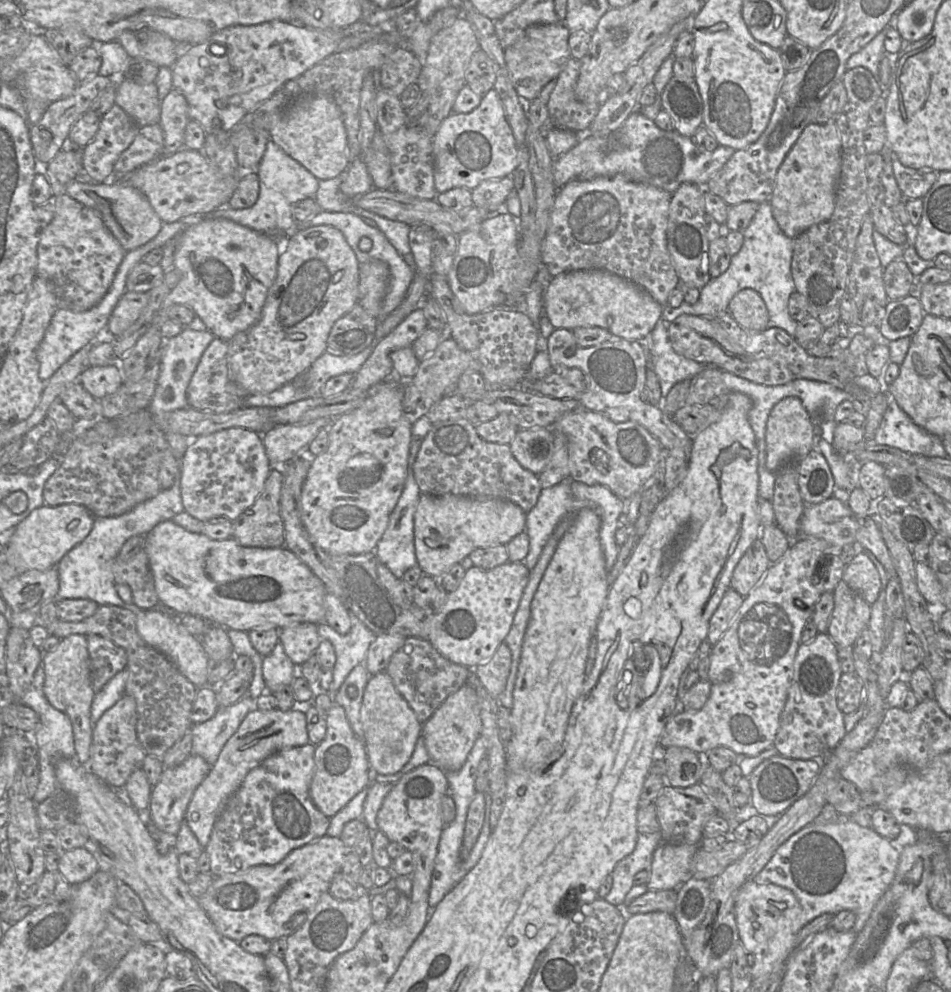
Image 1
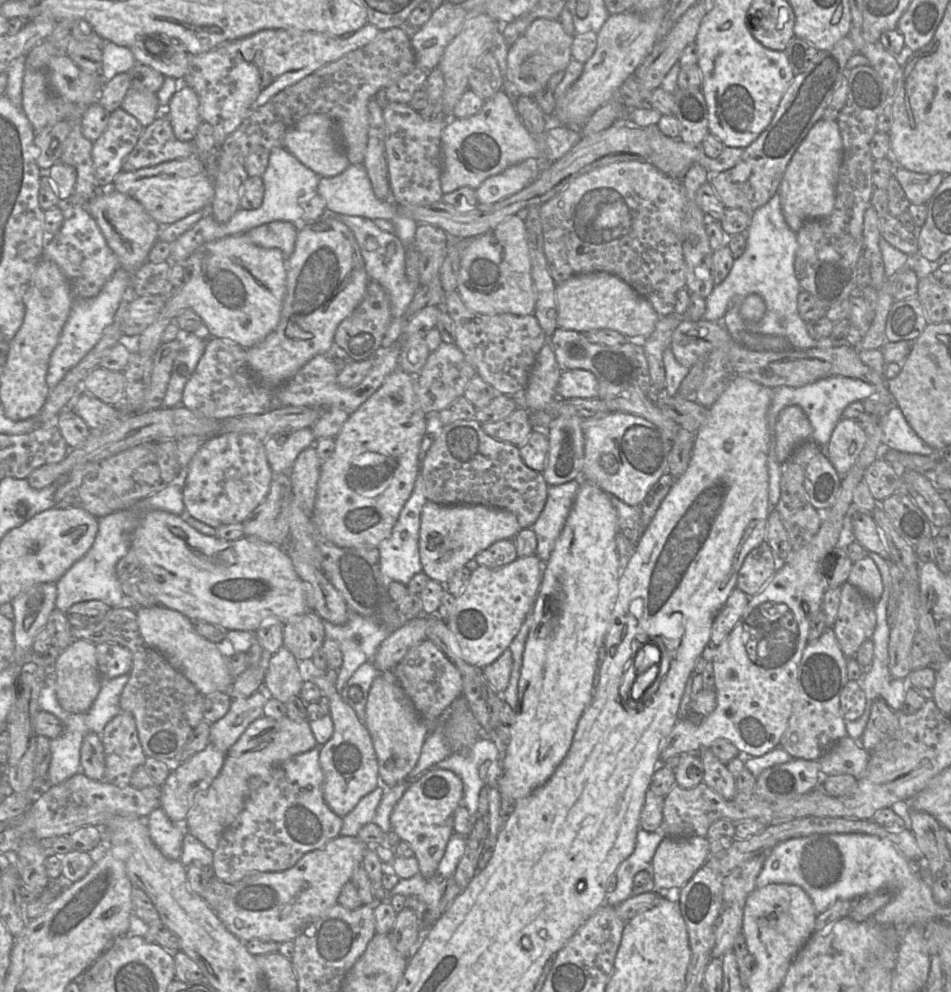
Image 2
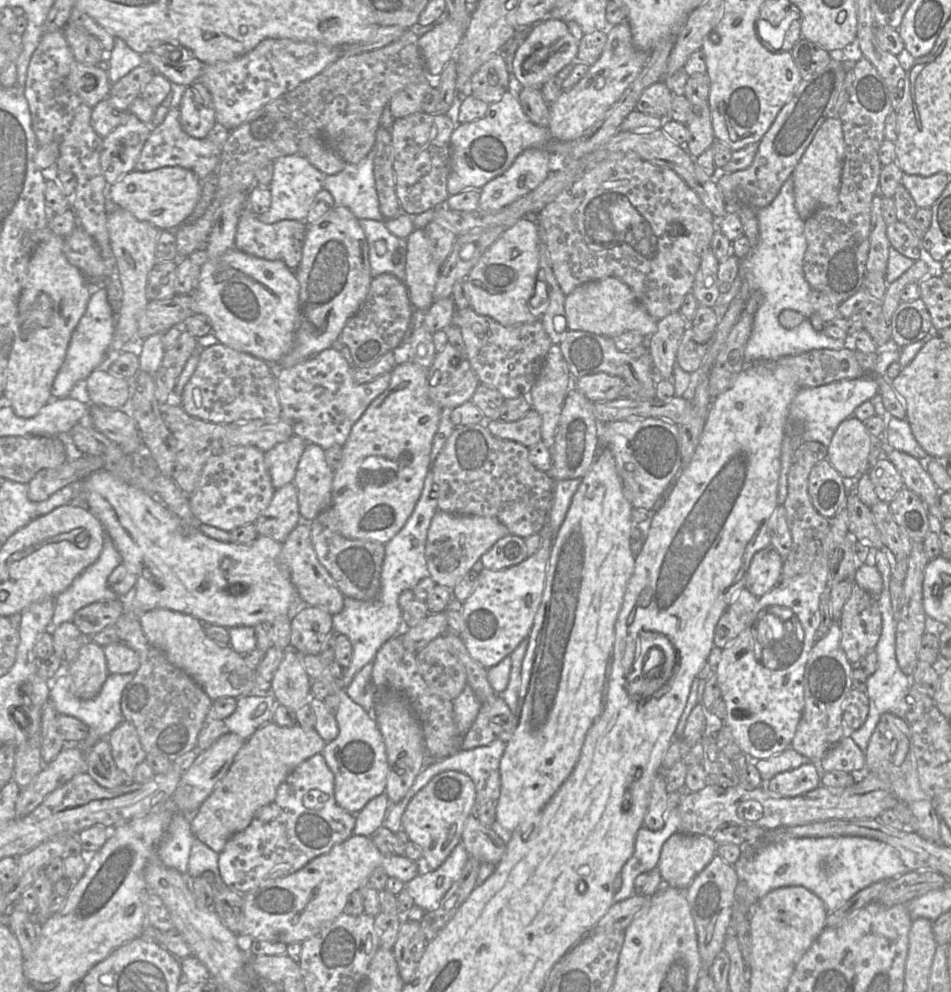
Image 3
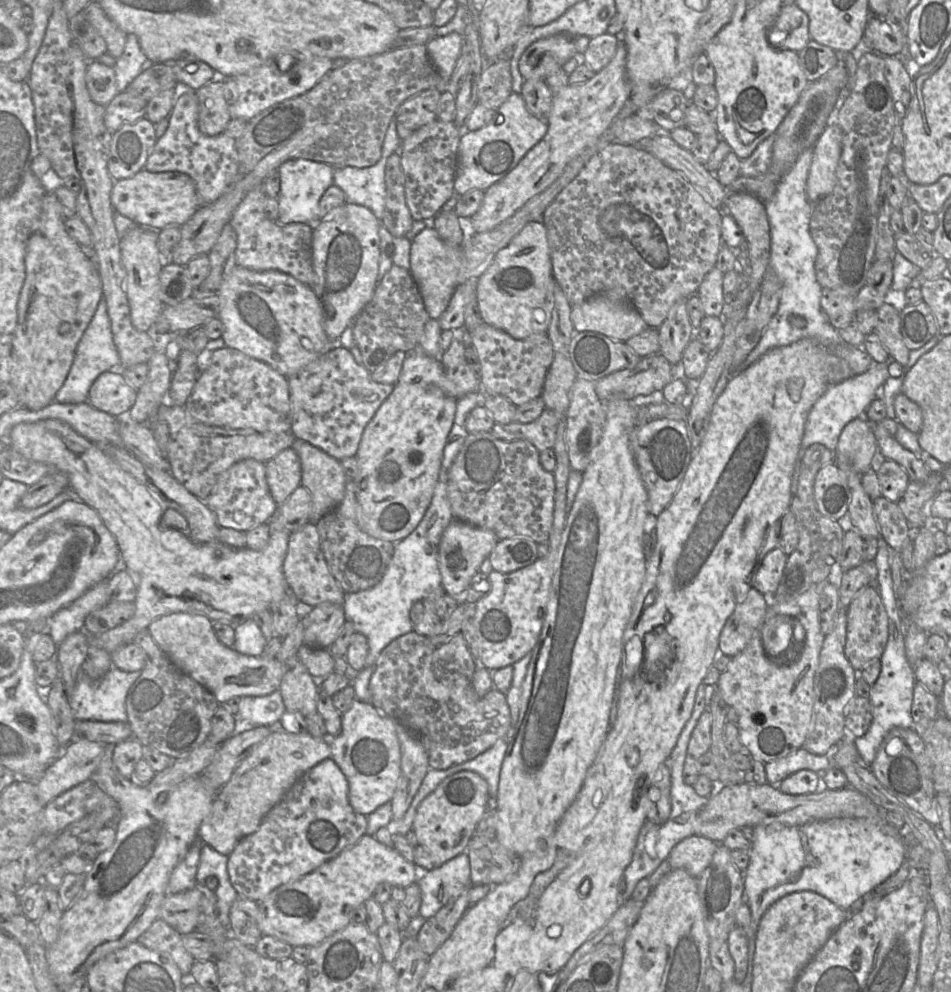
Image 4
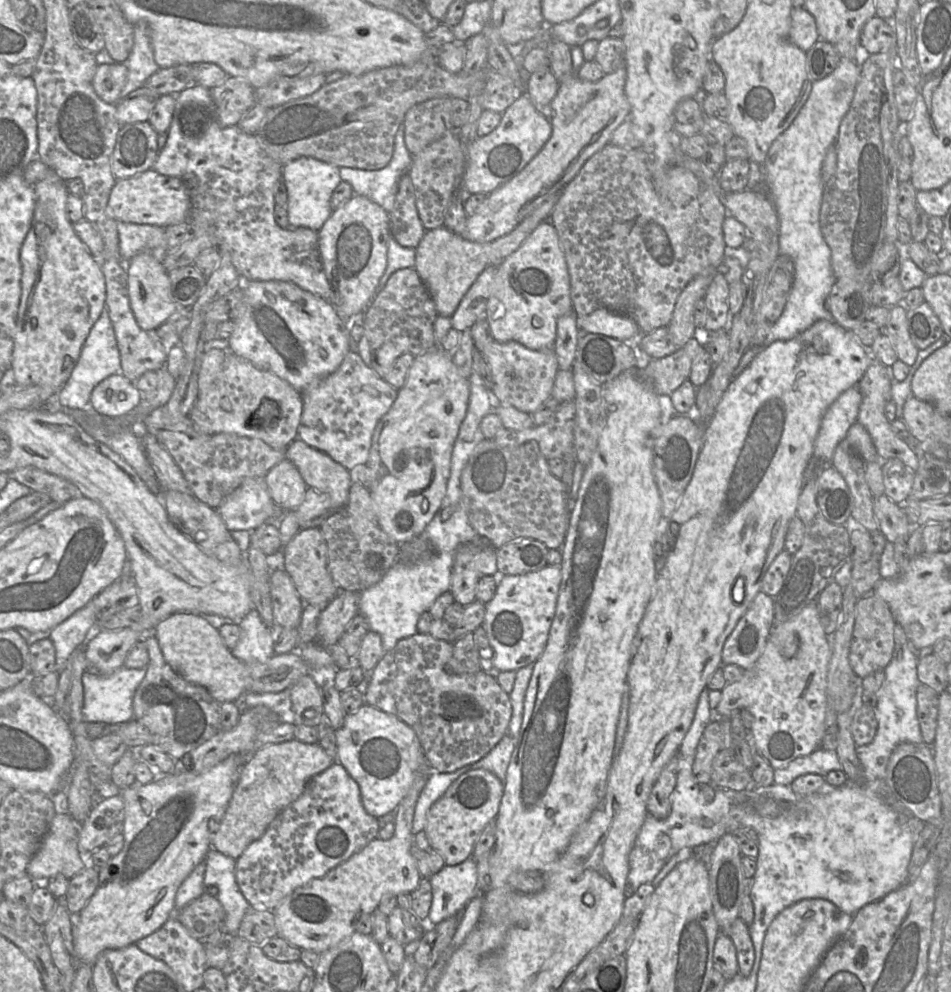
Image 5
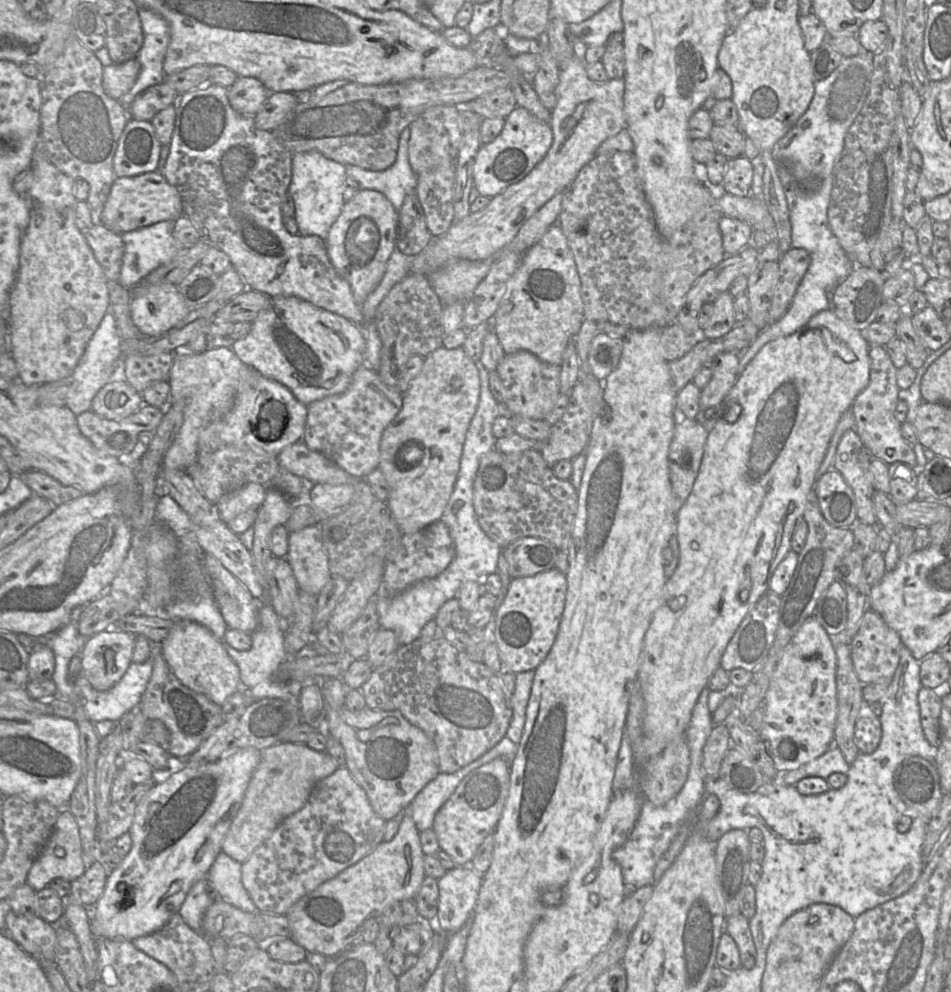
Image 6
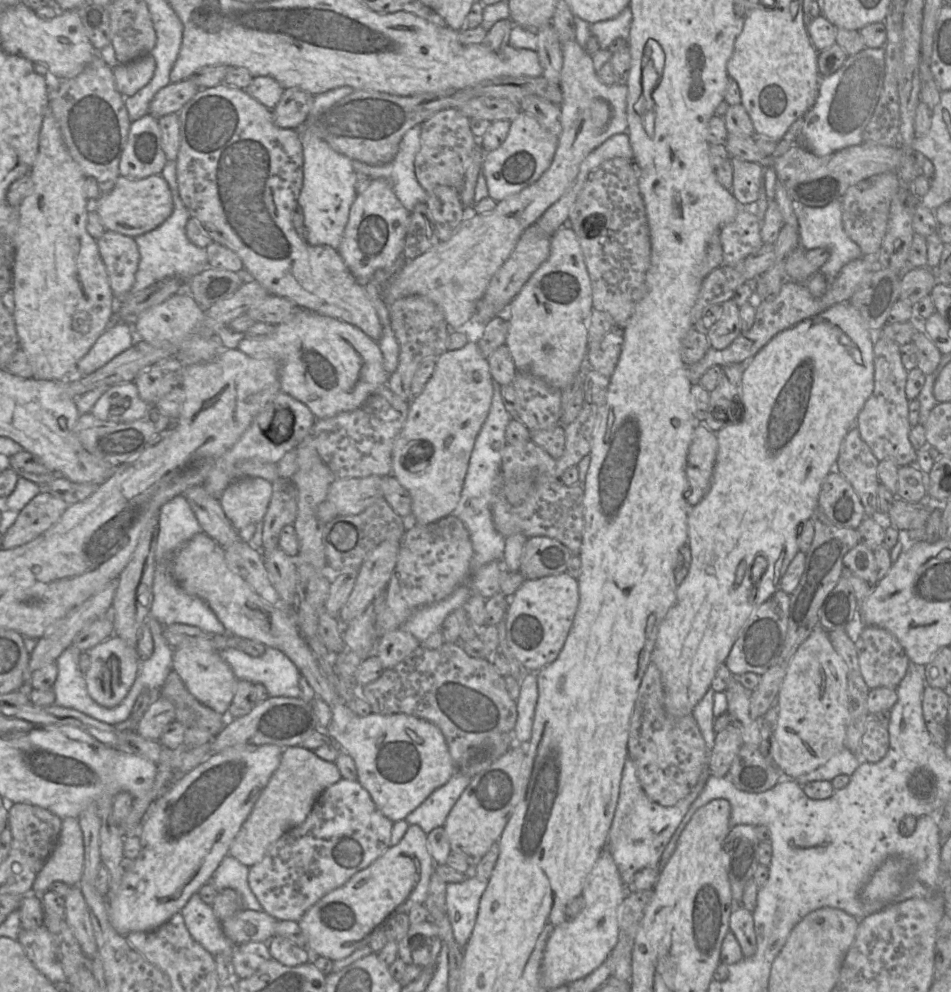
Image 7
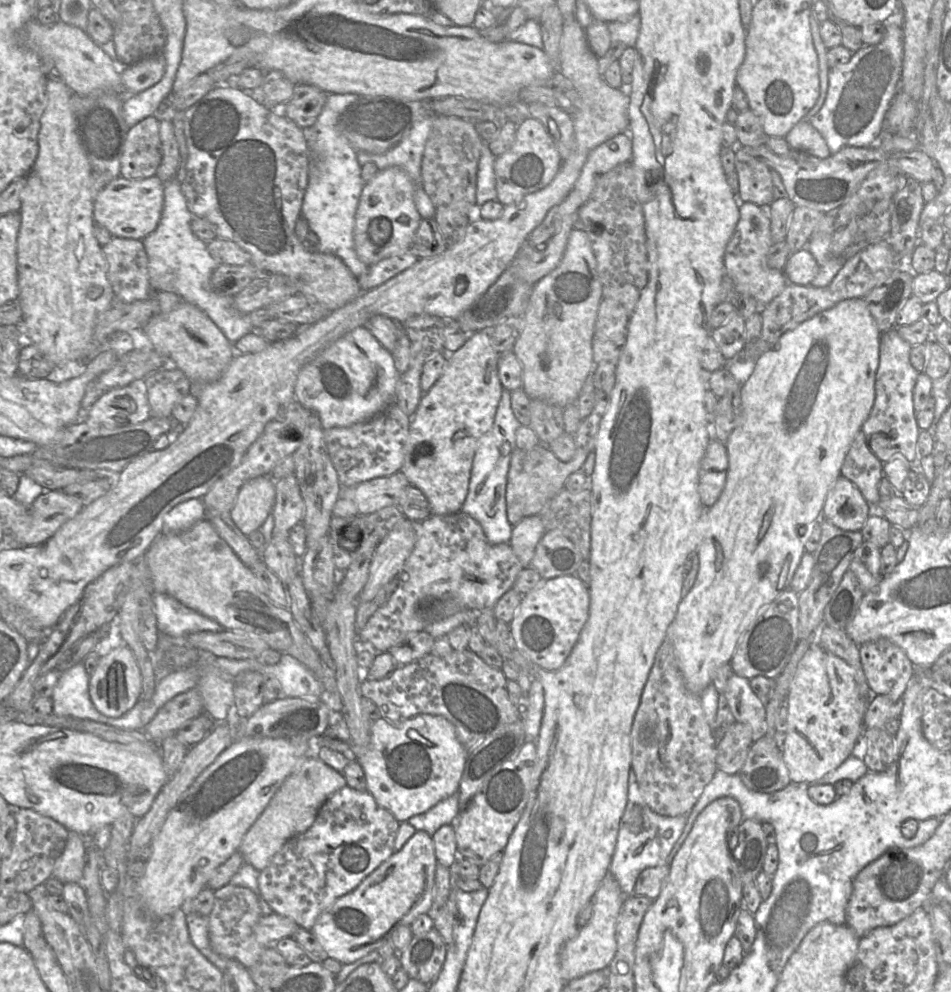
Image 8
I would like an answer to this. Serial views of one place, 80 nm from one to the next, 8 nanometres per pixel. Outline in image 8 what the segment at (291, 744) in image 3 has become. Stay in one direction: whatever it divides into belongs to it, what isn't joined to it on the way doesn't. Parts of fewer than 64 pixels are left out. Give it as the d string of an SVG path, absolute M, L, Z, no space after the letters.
M318 757L304 760L284 780L264 811L244 835L238 851L245 863L258 871L266 868L287 841L306 832L312 826L325 801L346 785L343 774Z

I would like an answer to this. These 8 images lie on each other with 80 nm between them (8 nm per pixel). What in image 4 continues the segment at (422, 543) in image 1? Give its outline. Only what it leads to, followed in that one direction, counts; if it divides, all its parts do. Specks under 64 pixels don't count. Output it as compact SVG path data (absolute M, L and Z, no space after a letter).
M454 519L443 531L438 546L438 568L442 578L441 587L458 603L467 602L466 589L471 579L479 571L482 562L489 557L498 541L499 538L492 530L477 527L459 519Z

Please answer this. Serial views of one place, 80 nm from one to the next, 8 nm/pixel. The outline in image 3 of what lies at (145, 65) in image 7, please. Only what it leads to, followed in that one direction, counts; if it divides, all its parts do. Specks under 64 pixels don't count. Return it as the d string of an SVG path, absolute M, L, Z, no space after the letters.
M73 62L68 76L70 90L89 107L94 107L110 94L111 82L107 71L99 65Z

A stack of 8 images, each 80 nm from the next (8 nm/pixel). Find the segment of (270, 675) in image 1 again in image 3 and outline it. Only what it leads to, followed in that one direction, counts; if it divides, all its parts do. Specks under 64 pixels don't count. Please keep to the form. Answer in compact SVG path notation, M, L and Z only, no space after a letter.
M288 645L271 680L274 697L281 705L296 711L309 704L311 684L312 680L301 664L300 654Z

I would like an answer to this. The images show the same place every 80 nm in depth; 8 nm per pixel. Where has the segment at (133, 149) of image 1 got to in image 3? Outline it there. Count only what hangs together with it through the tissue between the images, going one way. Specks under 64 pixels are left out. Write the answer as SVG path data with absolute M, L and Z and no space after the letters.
M174 104L163 122L157 127L151 127L150 136L142 148L134 170L147 172L167 166L179 166L193 171L200 181L211 173L216 173L218 178L221 147L206 138L193 138L184 132L180 123L179 106Z

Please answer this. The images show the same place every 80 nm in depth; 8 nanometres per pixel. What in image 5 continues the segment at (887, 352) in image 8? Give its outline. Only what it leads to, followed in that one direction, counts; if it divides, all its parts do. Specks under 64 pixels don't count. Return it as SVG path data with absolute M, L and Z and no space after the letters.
M873 358L865 374L857 384L862 396L857 422L862 424L870 434L879 460L899 459L916 472L926 461L924 459L919 461L909 444L893 432L891 422L885 415L885 405L891 400L892 380L895 380L895 378L891 367L887 368L886 365Z

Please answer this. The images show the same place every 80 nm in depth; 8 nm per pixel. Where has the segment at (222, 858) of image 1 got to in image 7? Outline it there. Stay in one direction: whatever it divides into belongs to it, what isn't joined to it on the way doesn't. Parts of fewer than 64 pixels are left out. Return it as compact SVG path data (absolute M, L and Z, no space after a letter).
M341 778L327 787L316 800L306 820L287 831L264 858L249 868L248 883L264 912L277 920L298 922L306 911L332 890L365 869L389 847L393 822L374 804L370 794L357 781Z

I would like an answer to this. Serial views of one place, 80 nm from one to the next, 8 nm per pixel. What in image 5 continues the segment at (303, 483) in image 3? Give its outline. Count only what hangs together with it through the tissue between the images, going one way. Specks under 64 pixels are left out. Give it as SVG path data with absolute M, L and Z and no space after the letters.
M300 438L288 445L285 458L298 468L309 488L330 496L331 508L340 509L347 503L352 478L349 470L342 464Z

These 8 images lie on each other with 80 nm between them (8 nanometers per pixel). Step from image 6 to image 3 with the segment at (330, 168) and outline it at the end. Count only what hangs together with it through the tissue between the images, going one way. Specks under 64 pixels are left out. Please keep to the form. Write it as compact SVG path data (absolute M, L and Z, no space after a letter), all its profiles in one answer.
M299 154L279 157L273 162L273 176L269 186L270 208L267 212L259 214L258 219L268 224L281 220L305 221L316 194L324 188L326 176Z

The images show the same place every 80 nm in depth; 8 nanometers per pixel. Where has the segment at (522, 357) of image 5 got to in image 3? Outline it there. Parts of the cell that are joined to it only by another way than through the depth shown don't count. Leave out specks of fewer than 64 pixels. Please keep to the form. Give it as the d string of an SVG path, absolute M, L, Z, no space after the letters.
M465 308L456 310L452 323L461 331L467 359L480 383L495 388L505 399L529 395L552 345L540 321L503 326Z

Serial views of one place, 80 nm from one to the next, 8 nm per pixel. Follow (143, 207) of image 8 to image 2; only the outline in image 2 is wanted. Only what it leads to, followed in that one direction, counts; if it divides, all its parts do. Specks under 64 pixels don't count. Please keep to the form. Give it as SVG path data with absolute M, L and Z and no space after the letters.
M190 156L185 159L171 160L135 171L120 171L113 180L113 189L139 201L147 213L159 225L174 223L203 208L209 208L209 211L211 211L211 205L215 195L215 185L205 170L201 156Z

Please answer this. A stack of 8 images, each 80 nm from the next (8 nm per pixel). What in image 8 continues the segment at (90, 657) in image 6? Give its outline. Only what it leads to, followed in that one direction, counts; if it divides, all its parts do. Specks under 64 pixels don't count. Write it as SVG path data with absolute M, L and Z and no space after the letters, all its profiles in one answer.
M116 642L104 653L89 677L89 696L95 708L103 715L117 718L130 710L141 698L141 674L132 652L121 642Z

